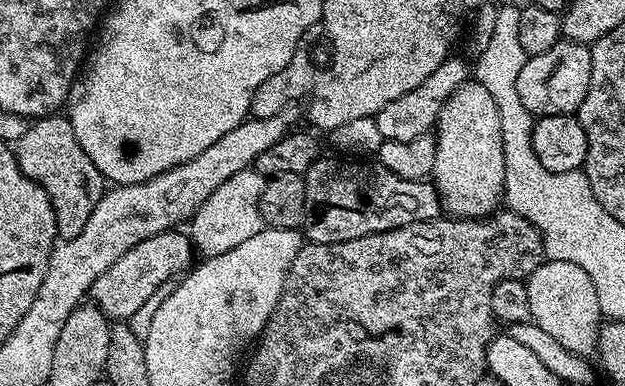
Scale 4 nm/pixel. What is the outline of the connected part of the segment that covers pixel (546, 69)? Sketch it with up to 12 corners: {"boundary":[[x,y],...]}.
{"boundary":[[559,41],[526,60],[516,93],[535,117],[574,115],[590,47]]}

